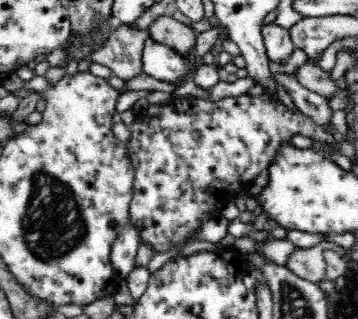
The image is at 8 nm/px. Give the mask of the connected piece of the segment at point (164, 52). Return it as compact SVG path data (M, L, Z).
M149 38L144 41L142 68L147 75L165 83L185 82L191 69L191 60Z

